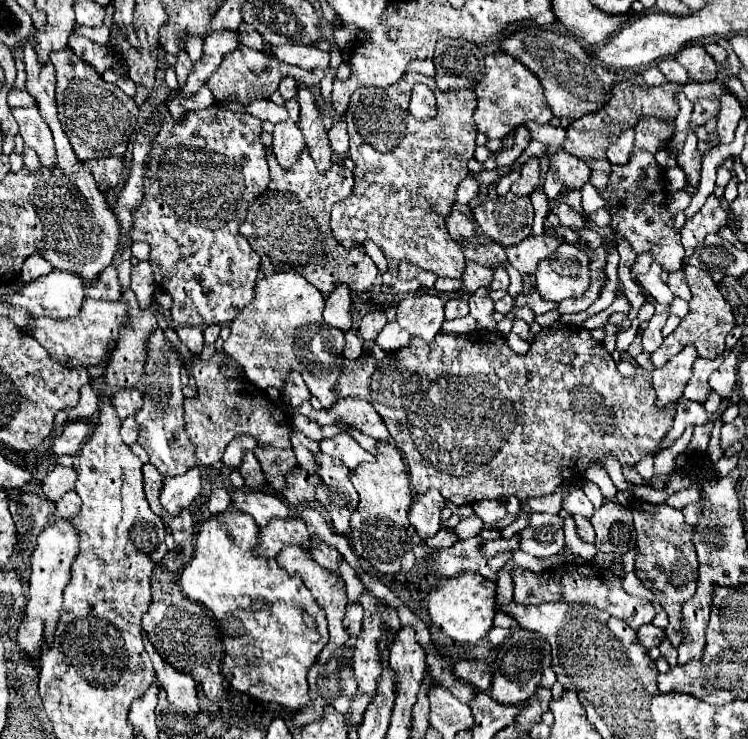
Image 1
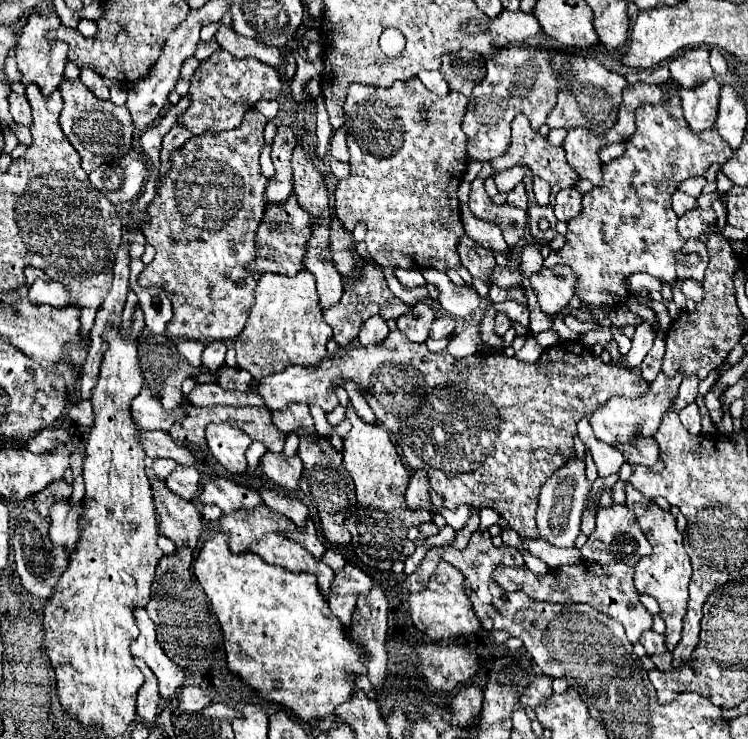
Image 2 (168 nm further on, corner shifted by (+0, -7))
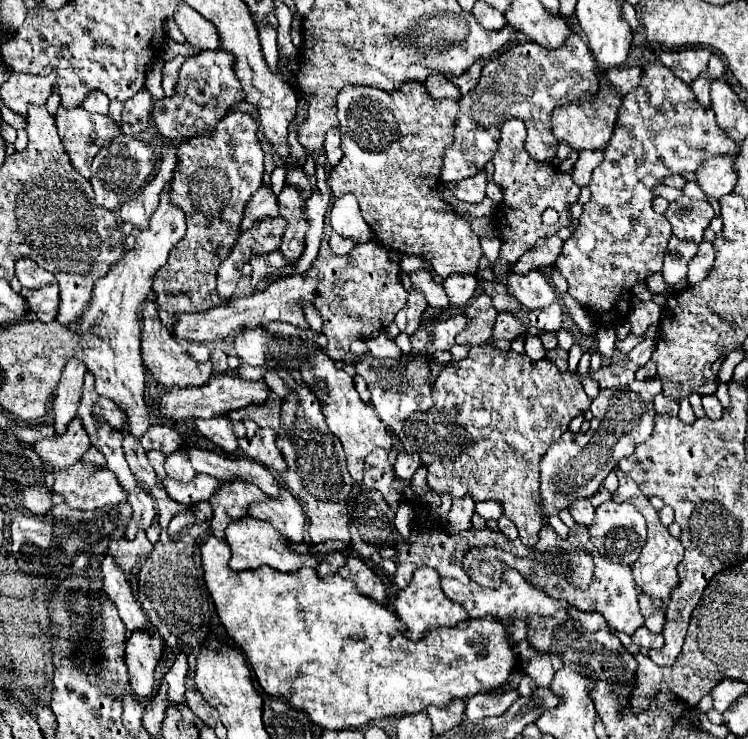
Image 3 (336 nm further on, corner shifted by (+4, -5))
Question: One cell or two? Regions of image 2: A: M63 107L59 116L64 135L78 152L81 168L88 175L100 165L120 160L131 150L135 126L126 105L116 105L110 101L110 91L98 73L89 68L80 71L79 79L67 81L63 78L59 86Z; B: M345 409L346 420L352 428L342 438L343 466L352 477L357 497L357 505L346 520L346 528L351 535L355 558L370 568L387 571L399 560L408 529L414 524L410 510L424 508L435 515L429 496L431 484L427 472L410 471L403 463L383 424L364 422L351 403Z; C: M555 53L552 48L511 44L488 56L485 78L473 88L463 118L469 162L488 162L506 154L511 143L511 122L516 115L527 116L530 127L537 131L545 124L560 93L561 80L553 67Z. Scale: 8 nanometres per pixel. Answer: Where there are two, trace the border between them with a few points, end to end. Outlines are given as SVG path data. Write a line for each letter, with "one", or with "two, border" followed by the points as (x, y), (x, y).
A: two, border (78, 79), (98, 98), (109, 100)
B: two, border (410, 471), (403, 494), (405, 504), (410, 509)
C: one

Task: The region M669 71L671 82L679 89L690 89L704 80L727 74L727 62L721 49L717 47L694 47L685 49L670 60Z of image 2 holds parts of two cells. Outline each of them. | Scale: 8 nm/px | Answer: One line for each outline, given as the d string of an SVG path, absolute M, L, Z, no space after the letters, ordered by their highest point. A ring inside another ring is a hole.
M694 47L677 53L668 66L671 82L679 86L679 89L690 89L704 80L715 77L710 67L709 49L709 47Z
M711 47L709 49L709 62L712 71L714 71L715 77L722 79L722 74L726 76L728 70L727 62L721 49L717 47Z

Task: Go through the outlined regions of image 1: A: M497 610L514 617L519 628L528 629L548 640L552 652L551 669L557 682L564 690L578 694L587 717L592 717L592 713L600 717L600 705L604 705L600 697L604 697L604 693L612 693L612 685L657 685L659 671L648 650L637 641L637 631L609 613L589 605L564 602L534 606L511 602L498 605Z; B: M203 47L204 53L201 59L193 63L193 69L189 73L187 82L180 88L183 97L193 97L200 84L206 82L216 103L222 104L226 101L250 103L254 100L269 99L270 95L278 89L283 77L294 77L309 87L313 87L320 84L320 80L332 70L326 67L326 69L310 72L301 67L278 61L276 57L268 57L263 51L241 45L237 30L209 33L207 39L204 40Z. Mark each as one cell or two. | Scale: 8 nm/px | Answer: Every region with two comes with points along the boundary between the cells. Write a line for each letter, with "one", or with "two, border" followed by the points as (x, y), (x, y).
A: one
B: two, border (240, 45), (222, 58), (205, 81)

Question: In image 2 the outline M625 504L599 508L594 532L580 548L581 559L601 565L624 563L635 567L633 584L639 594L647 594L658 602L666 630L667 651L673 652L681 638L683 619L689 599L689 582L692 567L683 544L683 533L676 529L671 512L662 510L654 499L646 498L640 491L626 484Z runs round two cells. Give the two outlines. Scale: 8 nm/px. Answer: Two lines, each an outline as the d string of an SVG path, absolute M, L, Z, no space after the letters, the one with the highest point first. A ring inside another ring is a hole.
M626 484L625 505L634 512L638 523L642 527L645 536L652 545L653 552L635 564L633 584L639 594L647 594L658 602L660 613L666 630L664 632L667 651L673 652L681 638L683 619L687 611L689 599L689 582L692 575L692 567L689 556L683 544L683 533L676 529L676 520L671 512L662 510L654 499L646 498L640 491Z
M625 504L607 506L599 508L596 517L596 527L594 532L588 537L588 542L580 548L581 559L588 562L596 562L601 565L611 563L624 563L635 567L642 558L650 556L653 549L652 545L645 536L638 519L632 510Z

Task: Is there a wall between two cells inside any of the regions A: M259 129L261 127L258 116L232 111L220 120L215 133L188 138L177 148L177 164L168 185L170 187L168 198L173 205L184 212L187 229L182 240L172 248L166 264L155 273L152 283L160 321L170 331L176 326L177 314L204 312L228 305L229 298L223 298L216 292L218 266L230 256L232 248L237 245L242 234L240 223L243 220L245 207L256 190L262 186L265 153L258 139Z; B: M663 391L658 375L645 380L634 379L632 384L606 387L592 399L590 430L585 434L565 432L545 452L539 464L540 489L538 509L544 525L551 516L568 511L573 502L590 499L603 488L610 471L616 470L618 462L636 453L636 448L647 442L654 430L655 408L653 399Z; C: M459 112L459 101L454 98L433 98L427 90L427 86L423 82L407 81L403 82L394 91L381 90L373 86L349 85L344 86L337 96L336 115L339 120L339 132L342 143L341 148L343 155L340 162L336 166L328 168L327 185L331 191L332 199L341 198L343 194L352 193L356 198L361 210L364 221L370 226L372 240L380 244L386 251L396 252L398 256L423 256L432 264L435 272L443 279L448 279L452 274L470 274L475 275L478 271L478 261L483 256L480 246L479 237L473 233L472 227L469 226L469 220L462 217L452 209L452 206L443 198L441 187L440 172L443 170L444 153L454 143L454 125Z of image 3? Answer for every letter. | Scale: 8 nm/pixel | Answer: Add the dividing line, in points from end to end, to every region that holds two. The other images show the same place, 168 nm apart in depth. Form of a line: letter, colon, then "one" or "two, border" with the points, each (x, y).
A: one
B: one
C: one

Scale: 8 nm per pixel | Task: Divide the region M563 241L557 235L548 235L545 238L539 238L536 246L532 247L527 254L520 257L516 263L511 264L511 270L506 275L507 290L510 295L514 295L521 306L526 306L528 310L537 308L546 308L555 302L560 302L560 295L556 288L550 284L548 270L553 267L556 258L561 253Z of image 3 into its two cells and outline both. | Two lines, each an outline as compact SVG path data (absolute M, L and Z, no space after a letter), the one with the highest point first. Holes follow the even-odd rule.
M557 235L539 238L536 246L533 246L532 250L520 257L516 263L511 264L510 268L515 274L524 274L536 269L548 271L553 267L562 247L563 241Z
M510 270L506 281L508 293L514 295L520 305L526 306L528 310L546 308L561 300L556 288L550 284L546 270L530 270L524 274L515 274Z

